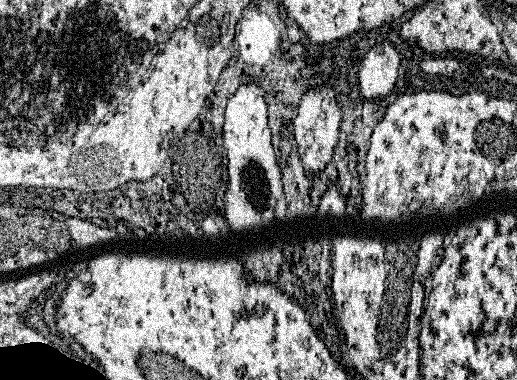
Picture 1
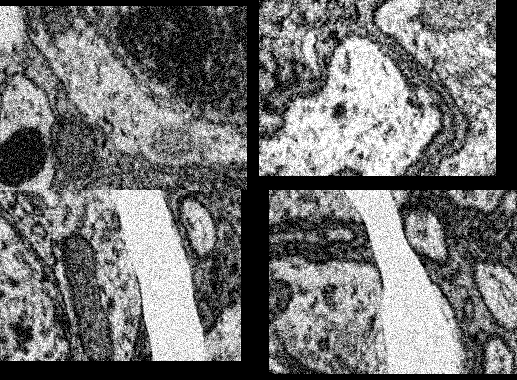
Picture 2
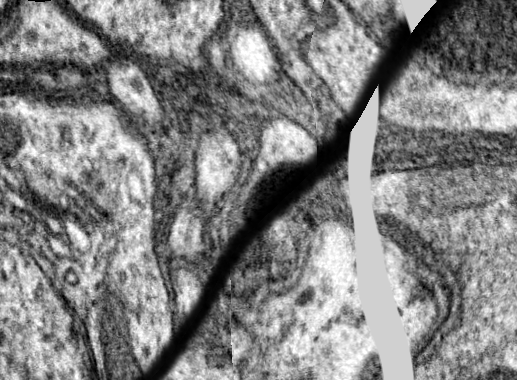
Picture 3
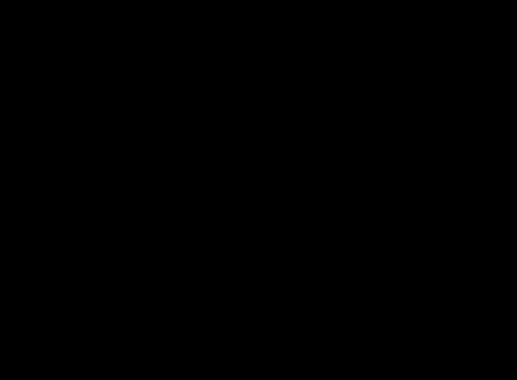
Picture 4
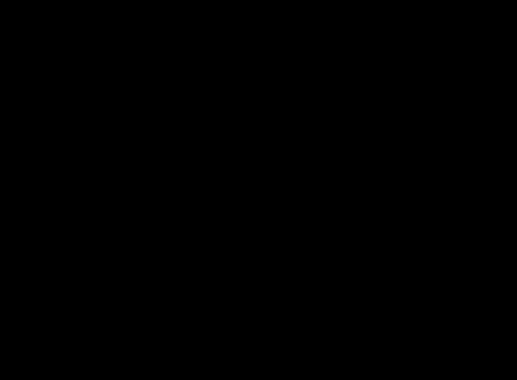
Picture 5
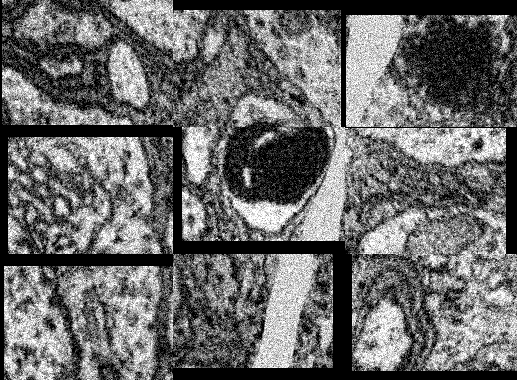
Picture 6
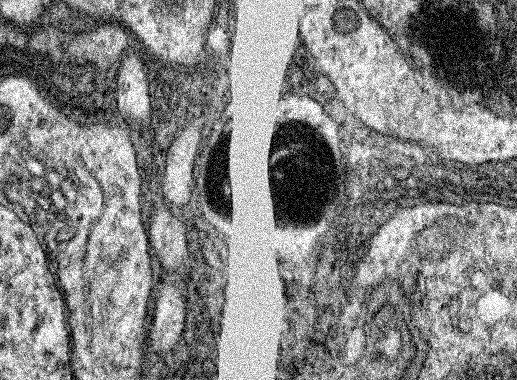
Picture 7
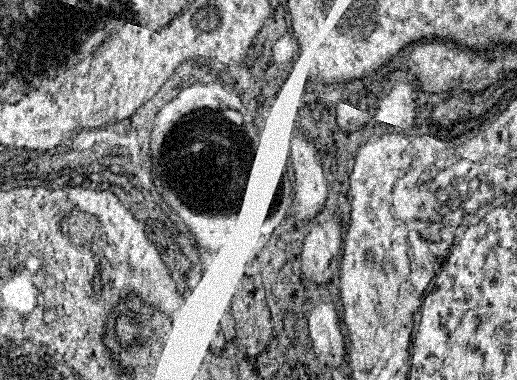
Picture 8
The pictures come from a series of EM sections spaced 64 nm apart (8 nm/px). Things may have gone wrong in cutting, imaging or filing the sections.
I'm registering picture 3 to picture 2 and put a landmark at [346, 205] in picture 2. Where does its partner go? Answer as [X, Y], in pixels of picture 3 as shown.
[74, 43]

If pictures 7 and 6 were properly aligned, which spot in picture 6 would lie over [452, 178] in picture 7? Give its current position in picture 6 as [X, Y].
[432, 181]

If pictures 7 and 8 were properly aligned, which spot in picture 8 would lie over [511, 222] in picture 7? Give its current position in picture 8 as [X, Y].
[2, 205]

